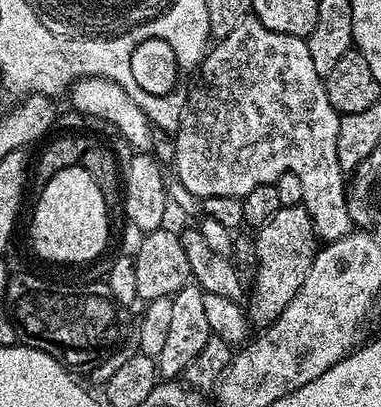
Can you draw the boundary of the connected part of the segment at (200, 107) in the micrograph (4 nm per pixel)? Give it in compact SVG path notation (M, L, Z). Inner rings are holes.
M252 16L238 23L230 36L219 39L205 53L198 67L199 74L200 83L186 94L180 127L174 132L177 148L175 181L181 182L196 199L203 200L214 196L234 198L238 192L274 184L283 174L293 174L302 180L302 205L310 212L321 243L342 240L342 236L353 233L346 171L338 164L340 115L330 104L330 96L326 96L323 77L314 72L307 41L274 32Z

